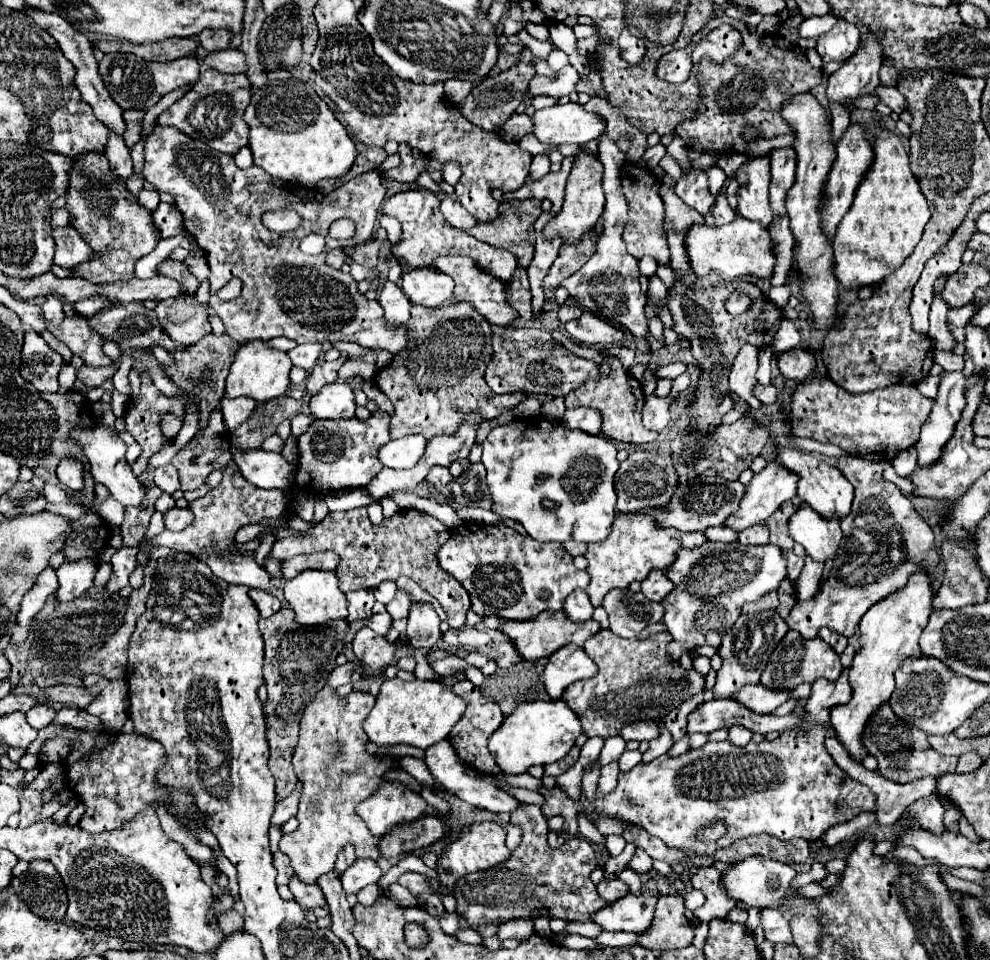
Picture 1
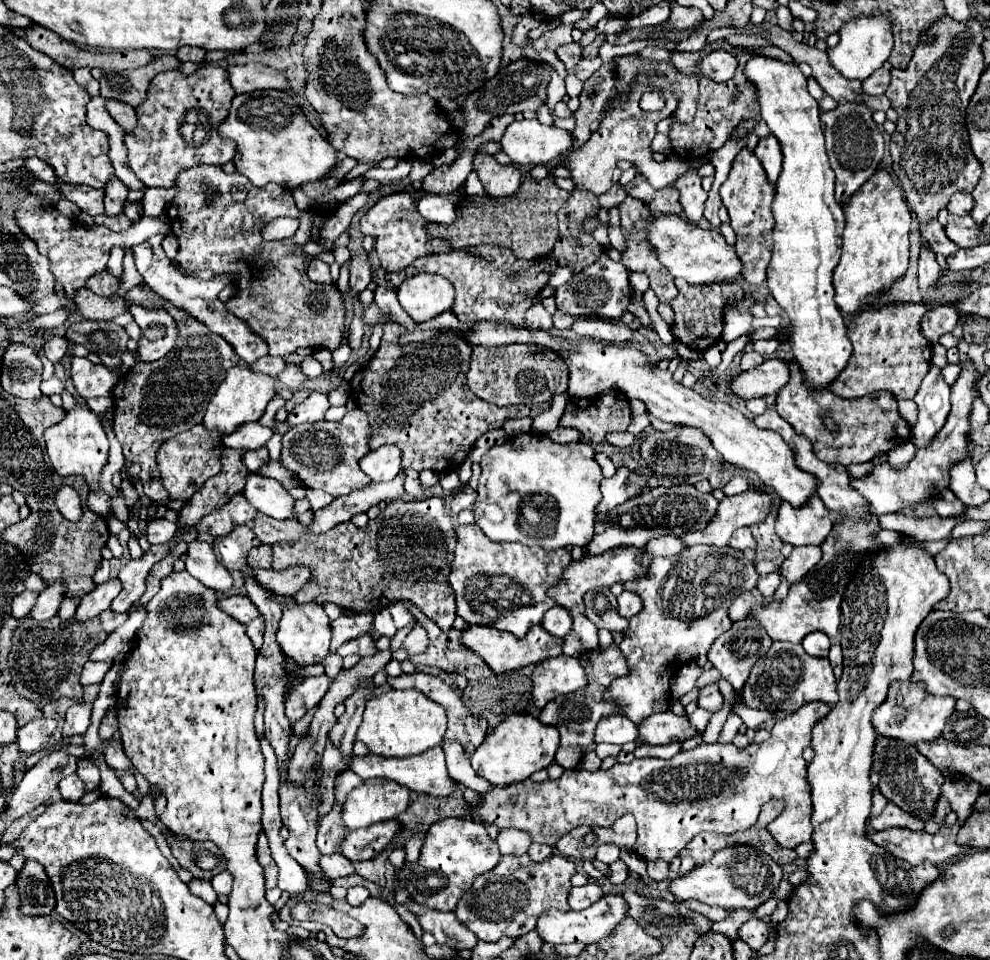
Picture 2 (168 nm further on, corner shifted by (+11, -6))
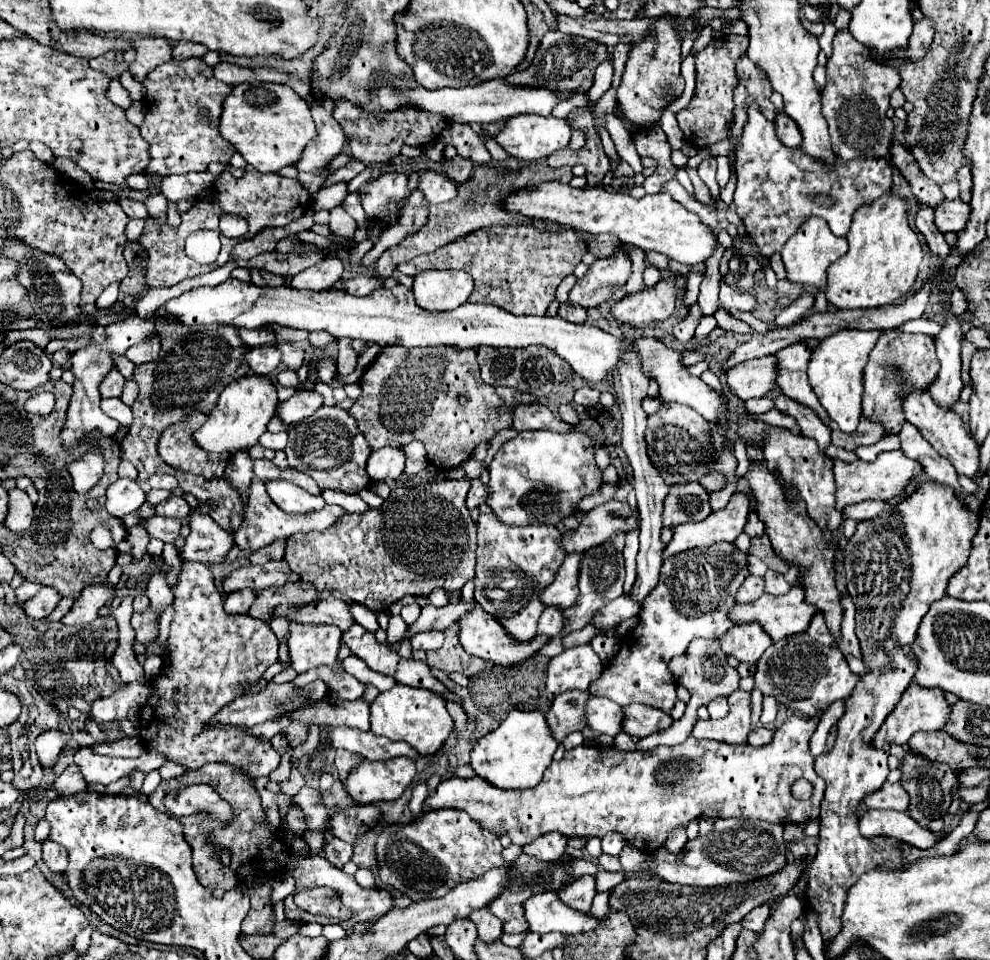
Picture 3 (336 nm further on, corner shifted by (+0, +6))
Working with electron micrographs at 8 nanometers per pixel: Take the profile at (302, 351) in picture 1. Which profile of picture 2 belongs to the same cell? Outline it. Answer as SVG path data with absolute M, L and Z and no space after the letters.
M265 355L263 359L257 359L255 363L251 363L251 369L253 371L261 371L261 373L267 373L271 377L277 377L279 371L283 371L285 365L285 359L283 357L271 357L271 355Z

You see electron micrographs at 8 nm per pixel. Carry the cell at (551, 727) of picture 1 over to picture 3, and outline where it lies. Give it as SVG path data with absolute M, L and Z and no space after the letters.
M510 711L496 731L484 735L472 749L470 767L478 777L498 789L530 789L542 779L542 773L552 763L558 743L554 741L546 719L538 711Z

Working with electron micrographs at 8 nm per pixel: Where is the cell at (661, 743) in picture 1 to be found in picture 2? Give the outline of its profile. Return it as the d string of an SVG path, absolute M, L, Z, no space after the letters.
M695 545L683 549L675 557L657 557L651 561L649 573L639 581L625 583L643 599L643 609L631 619L629 629L619 643L627 657L629 675L619 677L605 691L605 699L613 699L623 707L623 715L633 723L653 713L669 709L669 681L679 663L707 655L713 641L731 629L727 609L743 591L757 587L759 575L751 559L733 547Z

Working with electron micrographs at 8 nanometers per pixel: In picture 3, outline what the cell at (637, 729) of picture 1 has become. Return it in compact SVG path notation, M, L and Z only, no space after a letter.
M590 697L586 703L586 721L588 727L596 733L606 733L612 737L618 735L622 731L622 717L622 707L612 703L610 699Z

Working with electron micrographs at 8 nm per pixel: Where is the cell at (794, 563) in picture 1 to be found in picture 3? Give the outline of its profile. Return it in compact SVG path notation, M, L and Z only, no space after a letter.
M766 571L764 581L766 581L764 591L766 591L766 593L772 593L772 595L782 595L782 593L786 593L786 591L792 587L792 585L790 585L780 573L776 573L776 571Z

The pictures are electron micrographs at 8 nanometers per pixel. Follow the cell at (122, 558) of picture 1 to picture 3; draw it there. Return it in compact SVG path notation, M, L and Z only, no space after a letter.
M100 583L100 585L88 585L82 595L76 599L76 603L72 605L72 609L68 611L68 615L62 619L62 623L66 625L88 625L98 617L100 607L104 607L104 603L114 597L116 589Z

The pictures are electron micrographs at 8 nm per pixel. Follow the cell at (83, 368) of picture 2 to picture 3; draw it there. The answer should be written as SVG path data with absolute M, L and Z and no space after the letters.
M112 369L100 385L100 395L102 397L120 397L122 389L124 389L124 377L118 373L118 369Z

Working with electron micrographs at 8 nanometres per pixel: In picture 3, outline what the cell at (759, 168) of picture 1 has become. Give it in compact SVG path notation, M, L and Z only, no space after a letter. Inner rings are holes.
M750 107L742 139L738 141L736 175L736 213L744 221L746 233L752 237L764 259L780 251L808 217L826 219L830 231L836 237L844 237L850 229L854 211L862 205L870 205L892 189L892 165L886 159L870 157L854 159L854 163L842 163L836 155L836 165L826 167L826 163L810 159L810 155L800 147L790 149L776 139L776 123L768 121L758 107ZM816 195L830 197L832 205L826 207L814 203Z

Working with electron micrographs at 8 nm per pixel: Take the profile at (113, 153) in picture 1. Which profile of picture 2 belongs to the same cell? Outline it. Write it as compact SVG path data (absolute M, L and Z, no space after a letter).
M111 177L111 183L107 183L105 187L105 213L107 215L119 215L123 211L123 203L127 199L129 189L123 187L123 183L119 183L117 177Z

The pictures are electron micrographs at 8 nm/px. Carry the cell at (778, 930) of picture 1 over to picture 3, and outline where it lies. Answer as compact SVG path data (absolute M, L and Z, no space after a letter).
M760 905L760 907L756 907L754 911L750 911L750 915L746 915L740 923L742 923L744 929L754 931L754 933L760 933L760 931L764 929L764 925L766 925L768 915L770 915L768 905Z

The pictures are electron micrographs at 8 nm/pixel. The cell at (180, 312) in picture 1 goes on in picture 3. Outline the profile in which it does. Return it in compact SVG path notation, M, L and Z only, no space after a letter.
M160 337L130 347L130 349L126 351L126 357L128 357L134 365L142 365L142 363L154 361L154 359L158 357L158 351L160 351Z

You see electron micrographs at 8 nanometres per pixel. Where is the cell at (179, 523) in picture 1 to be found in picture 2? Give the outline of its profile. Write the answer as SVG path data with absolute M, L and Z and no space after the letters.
M155 519L147 525L147 539L149 543L165 543L169 541L177 531L177 525L167 519Z

